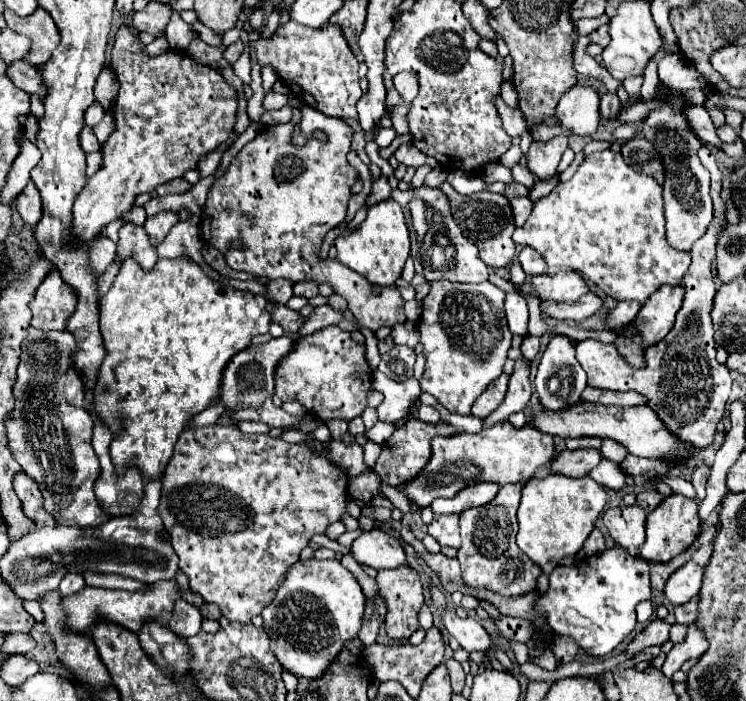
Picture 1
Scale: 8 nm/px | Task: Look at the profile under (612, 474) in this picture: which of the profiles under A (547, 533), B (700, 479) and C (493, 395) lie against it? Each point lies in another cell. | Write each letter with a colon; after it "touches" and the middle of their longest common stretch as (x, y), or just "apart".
A: touches (598, 482)
B: apart
C: apart

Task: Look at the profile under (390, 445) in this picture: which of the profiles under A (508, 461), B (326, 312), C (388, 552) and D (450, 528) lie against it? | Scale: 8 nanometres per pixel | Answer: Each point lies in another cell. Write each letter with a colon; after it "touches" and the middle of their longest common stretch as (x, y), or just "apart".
A: touches (431, 455)
B: apart
C: apart
D: apart

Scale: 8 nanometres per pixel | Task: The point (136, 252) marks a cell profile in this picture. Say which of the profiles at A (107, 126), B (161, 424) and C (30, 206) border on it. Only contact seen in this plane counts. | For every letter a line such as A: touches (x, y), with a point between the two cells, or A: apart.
A: apart
B: touches (139, 264)
C: apart

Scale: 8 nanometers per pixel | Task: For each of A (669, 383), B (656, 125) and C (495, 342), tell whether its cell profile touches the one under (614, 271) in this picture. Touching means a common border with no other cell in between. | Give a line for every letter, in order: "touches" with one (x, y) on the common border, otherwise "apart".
A: touches (687, 268)
B: touches (664, 225)
C: apart

